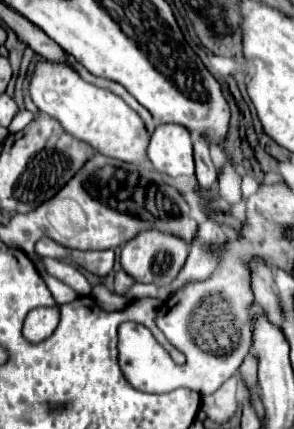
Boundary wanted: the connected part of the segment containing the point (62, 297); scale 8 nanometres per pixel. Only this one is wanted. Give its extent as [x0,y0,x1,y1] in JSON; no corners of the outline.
[35,261,78,304]

